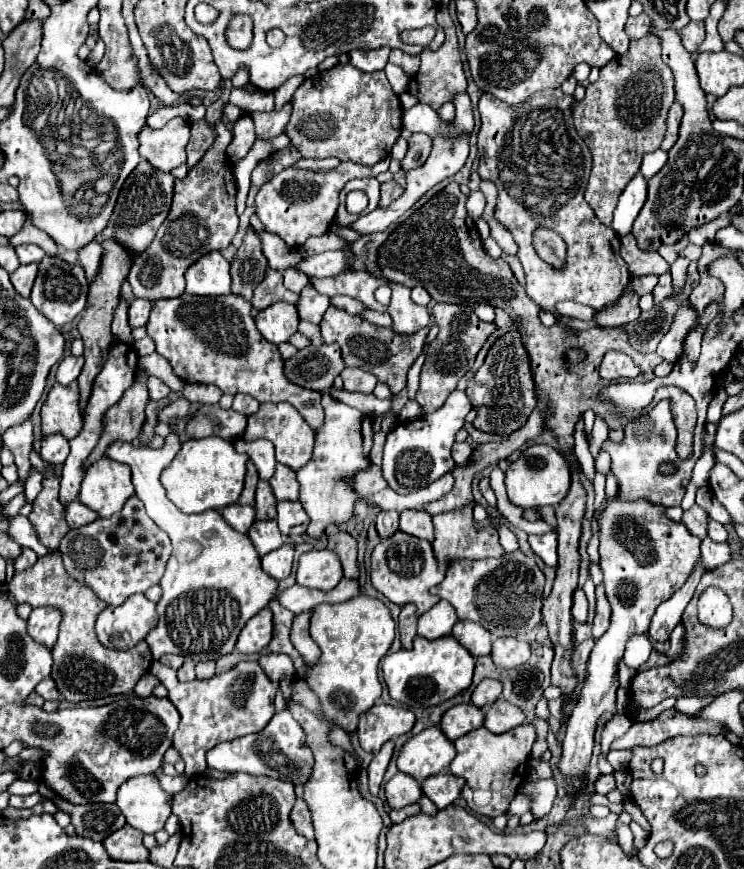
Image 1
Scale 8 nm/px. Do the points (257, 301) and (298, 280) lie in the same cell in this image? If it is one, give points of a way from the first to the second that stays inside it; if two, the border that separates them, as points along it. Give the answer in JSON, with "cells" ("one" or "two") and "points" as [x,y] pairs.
{"cells":"two","points":[[282,271],[284,276],[285,288],[288,288],[289,290],[291,290],[291,292],[296,292],[297,294],[300,294]]}

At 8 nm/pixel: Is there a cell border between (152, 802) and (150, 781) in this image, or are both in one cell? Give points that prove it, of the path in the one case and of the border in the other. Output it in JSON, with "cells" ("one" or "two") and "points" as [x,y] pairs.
{"cells":"one","points":[[150,792]]}

